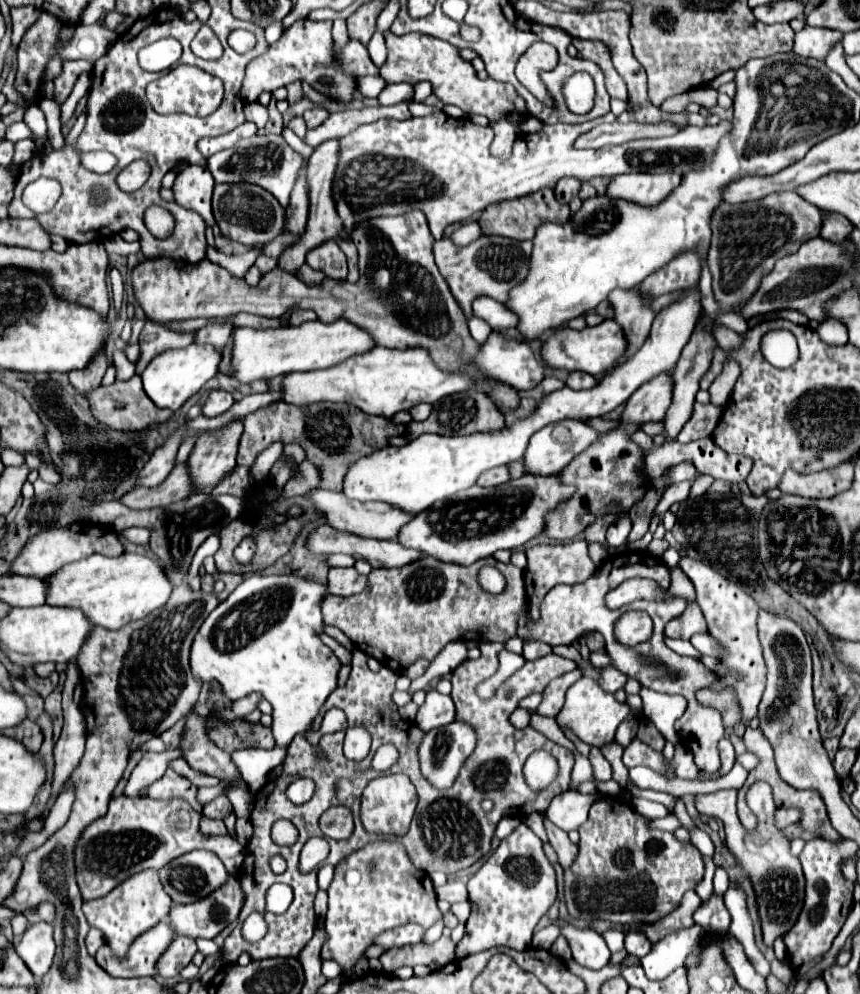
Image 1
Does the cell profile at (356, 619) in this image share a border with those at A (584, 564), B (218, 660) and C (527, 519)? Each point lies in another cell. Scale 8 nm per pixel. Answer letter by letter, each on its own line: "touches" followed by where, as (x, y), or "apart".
A: touches (524, 589)
B: touches (320, 609)
C: touches (454, 563)

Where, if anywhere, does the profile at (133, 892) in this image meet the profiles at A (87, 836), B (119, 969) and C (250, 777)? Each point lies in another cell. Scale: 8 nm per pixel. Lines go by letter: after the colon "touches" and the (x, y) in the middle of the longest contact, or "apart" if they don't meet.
A: touches (120, 883)
B: touches (133, 941)
C: apart

